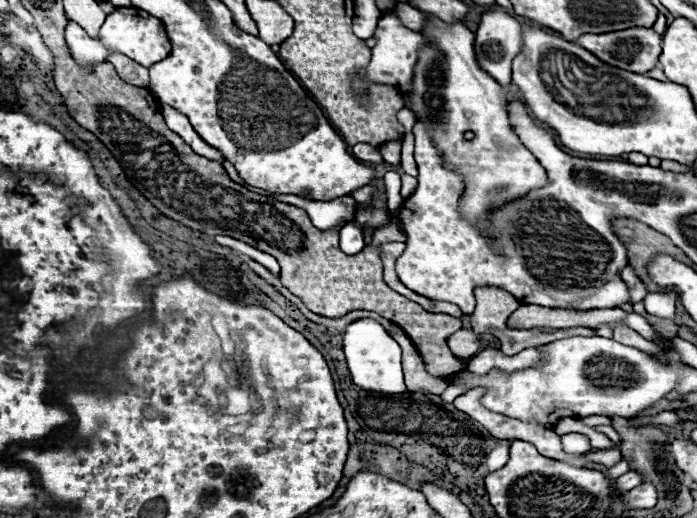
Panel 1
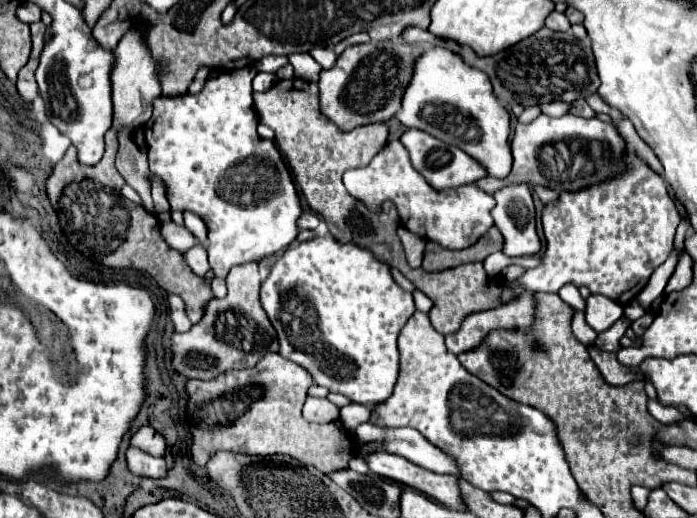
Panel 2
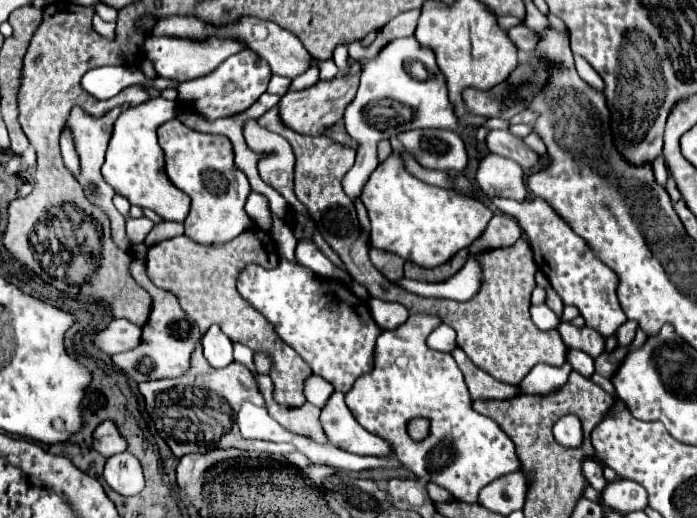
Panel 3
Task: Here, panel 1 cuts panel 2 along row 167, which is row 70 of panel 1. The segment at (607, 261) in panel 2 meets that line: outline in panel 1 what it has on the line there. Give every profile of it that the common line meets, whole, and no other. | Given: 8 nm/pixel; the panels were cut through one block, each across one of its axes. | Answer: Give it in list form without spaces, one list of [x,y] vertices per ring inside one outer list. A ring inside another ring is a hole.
[[[628,28],[628,30],[608,32],[608,34],[584,34],[574,42],[580,44],[582,48],[588,48],[602,62],[636,74],[644,74],[652,70],[658,64],[658,56],[662,52],[662,36],[652,28]]]

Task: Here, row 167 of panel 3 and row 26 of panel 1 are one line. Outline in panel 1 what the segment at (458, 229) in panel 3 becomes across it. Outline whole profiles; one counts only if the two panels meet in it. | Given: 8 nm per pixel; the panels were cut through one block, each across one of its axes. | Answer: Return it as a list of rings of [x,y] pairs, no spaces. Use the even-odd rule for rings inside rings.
[[[388,10],[382,14],[374,38],[376,38],[376,46],[372,48],[372,60],[366,68],[368,70],[366,78],[376,84],[390,84],[402,92],[410,90],[412,88],[412,70],[414,70],[414,64],[418,58],[416,54],[418,54],[418,48],[424,46],[424,36],[402,26],[400,20],[392,14],[392,10]]]

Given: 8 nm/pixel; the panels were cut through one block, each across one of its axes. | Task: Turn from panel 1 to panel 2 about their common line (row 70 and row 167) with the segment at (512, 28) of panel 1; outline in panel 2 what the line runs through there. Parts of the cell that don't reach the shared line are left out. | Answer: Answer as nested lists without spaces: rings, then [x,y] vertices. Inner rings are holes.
[[[428,48],[414,66],[414,76],[404,92],[402,108],[396,118],[406,128],[418,128],[434,134],[446,144],[458,146],[488,170],[490,176],[506,178],[512,168],[510,154],[510,114],[492,92],[488,74],[468,66],[448,48]]]

